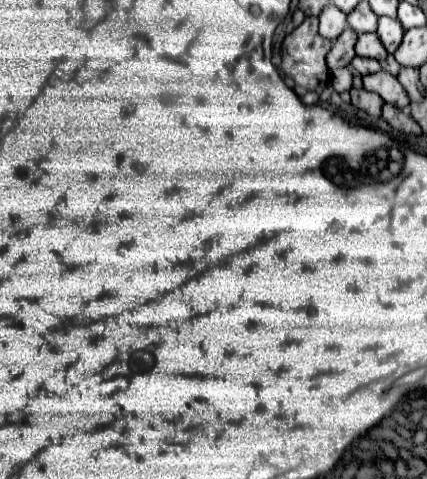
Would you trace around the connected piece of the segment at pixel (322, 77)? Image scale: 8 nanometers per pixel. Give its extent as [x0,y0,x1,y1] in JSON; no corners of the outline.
[282,16,332,96]

